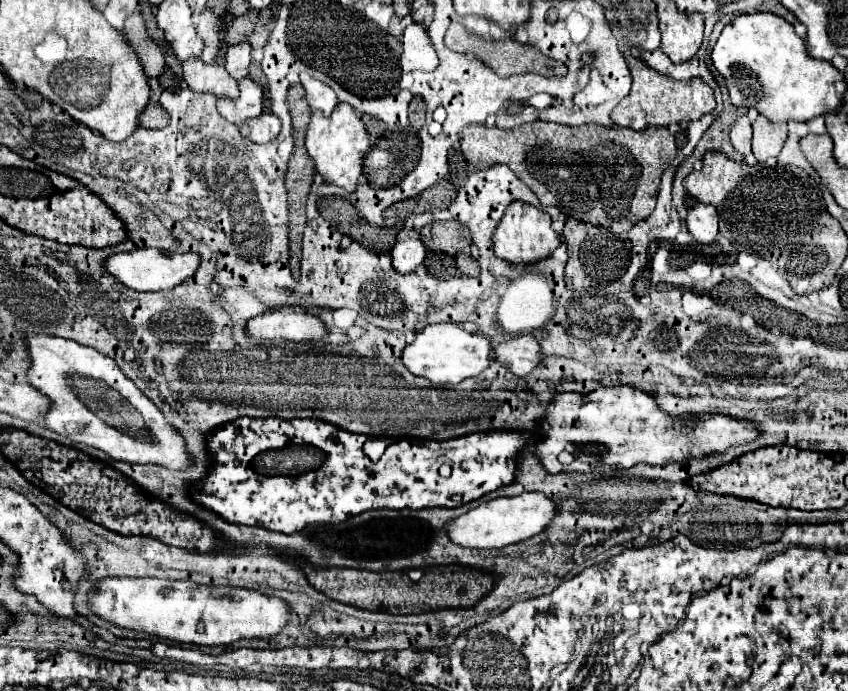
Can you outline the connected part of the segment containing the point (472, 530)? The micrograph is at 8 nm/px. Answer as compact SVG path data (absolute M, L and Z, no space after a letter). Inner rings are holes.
M522 493L516 497L498 497L484 501L464 515L458 515L446 525L452 543L470 549L504 549L528 537L542 533L556 515L556 505L544 493Z

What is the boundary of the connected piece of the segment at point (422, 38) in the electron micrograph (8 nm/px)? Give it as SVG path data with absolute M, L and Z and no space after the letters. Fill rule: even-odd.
M412 23L404 29L402 35L404 43L404 53L400 57L402 71L434 71L438 67L438 57L436 51L430 43L428 33L424 31L422 25Z

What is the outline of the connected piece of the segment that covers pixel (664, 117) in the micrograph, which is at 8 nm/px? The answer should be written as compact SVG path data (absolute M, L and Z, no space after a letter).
M632 55L626 57L628 67L632 71L632 91L620 105L612 111L612 121L620 127L630 127L634 131L642 131L646 127L668 127L680 121L696 121L706 113L714 111L714 93L704 81L690 79L690 81L674 81L654 69L650 69L644 61L634 59Z

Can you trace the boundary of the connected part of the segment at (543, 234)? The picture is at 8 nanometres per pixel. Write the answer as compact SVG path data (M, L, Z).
M512 203L506 213L504 219L500 221L498 229L494 231L494 251L496 257L510 261L510 263L524 263L524 265L534 265L546 257L550 257L550 253L560 245L560 235L552 229L550 225L550 215L544 213L542 209L534 207L534 205L526 205L526 203Z

